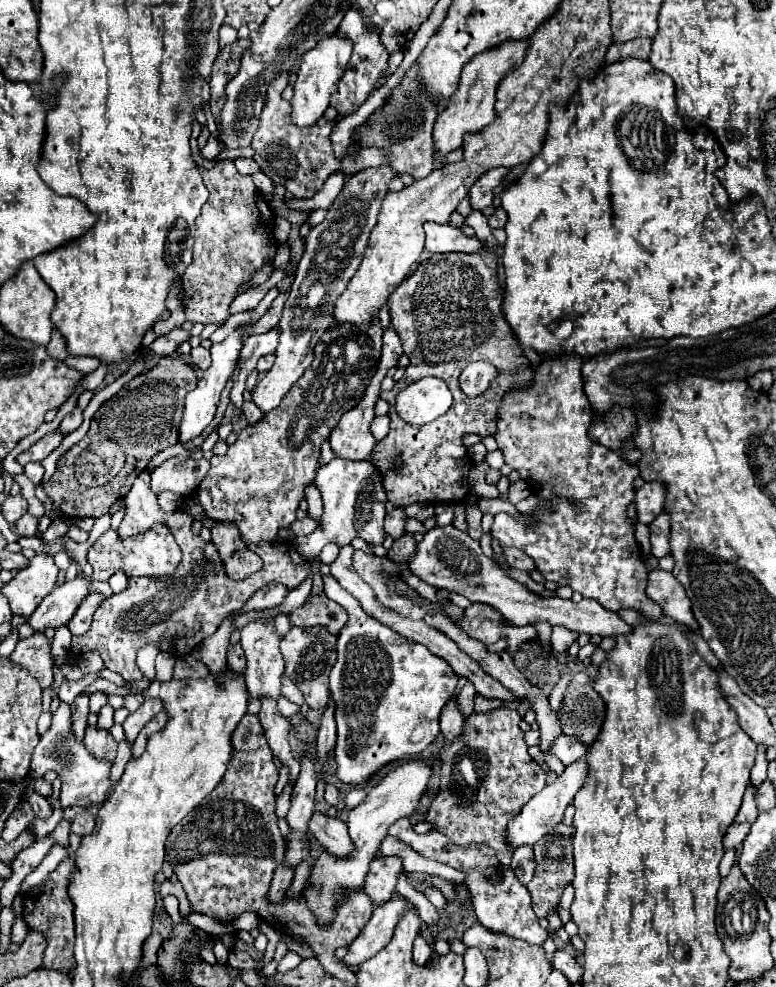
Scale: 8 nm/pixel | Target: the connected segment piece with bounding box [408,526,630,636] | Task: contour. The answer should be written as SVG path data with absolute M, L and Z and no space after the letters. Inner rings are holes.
M436 526L424 534L424 540L418 544L416 556L410 560L410 572L428 582L434 588L444 588L448 592L456 592L466 596L470 602L484 602L496 608L504 618L508 618L516 626L526 626L534 622L548 622L552 626L560 624L570 630L588 636L618 636L630 632L630 626L616 614L602 608L596 600L584 598L582 602L562 600L562 598L546 598L526 590L516 580L508 578L490 558L486 558L480 550L480 542L470 538L466 532L456 530L454 526Z

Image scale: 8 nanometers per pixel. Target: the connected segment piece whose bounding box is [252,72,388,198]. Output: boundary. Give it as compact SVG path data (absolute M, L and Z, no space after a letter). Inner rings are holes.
M280 72L268 88L270 104L264 108L258 122L258 130L252 138L252 148L256 150L254 160L272 182L286 186L286 190L296 198L312 198L316 192L322 190L326 178L332 172L343 171L346 175L353 175L360 170L380 167L388 162L386 152L377 148L364 148L354 156L336 160L330 144L330 132L336 120L328 120L326 116L322 116L316 124L308 128L296 126L290 120L290 102L280 98L286 86L288 86L288 72Z

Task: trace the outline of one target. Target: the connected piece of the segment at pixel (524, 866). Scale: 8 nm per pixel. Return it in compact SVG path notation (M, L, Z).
M532 846L530 848L516 848L514 854L512 854L510 866L514 868L518 880L522 884L528 884L532 880L532 874L534 874L534 854L532 854Z

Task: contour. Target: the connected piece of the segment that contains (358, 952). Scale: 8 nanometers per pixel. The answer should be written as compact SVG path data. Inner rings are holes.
M394 892L394 896L382 908L374 910L370 920L362 928L360 936L350 944L348 954L344 956L344 962L348 966L358 966L362 960L368 960L370 956L374 956L386 944L386 940L392 938L396 924L408 910L418 912L410 900Z

